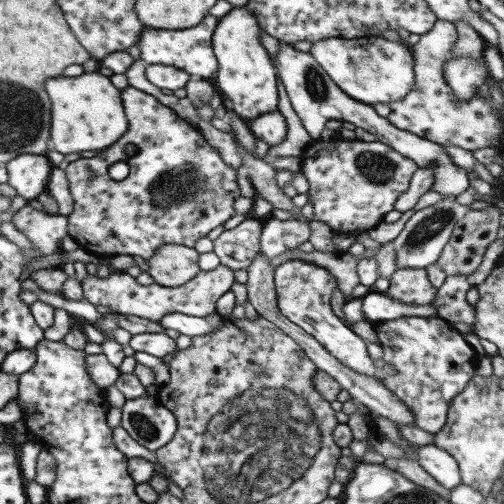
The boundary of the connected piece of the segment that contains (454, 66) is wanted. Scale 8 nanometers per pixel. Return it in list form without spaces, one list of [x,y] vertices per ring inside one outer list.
[[[460,57],[458,60],[449,60],[444,65],[442,74],[460,103],[466,103],[466,100],[478,94],[478,88],[489,78],[489,71],[483,58],[474,60],[474,58]]]

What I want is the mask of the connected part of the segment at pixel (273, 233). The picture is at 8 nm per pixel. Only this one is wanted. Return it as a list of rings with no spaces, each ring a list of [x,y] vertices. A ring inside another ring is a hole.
[[[277,214],[263,224],[261,230],[260,253],[268,258],[280,256],[288,250],[298,248],[310,236],[308,222],[296,219],[282,220]]]

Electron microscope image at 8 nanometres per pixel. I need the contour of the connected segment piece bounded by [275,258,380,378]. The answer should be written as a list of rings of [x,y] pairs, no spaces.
[[[288,258],[287,261],[280,262],[279,267],[275,269],[275,291],[281,314],[323,344],[323,347],[345,367],[366,376],[379,378],[380,363],[368,356],[368,343],[333,311],[331,298],[337,286],[336,278],[328,269],[316,265],[316,262],[304,261],[304,258]]]

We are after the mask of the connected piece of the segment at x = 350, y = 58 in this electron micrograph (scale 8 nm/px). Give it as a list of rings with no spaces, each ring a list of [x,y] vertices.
[[[381,36],[324,39],[312,44],[310,55],[349,98],[366,105],[398,102],[407,96],[415,84],[414,56],[410,47],[406,43],[390,42]]]

